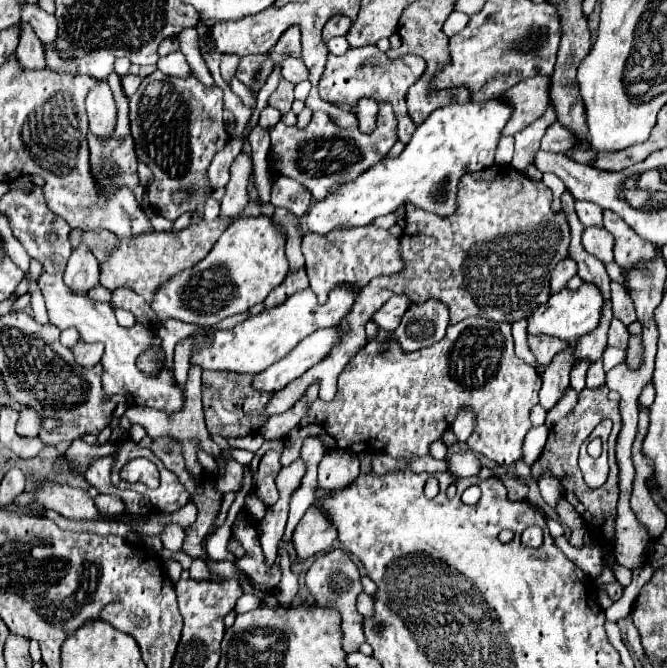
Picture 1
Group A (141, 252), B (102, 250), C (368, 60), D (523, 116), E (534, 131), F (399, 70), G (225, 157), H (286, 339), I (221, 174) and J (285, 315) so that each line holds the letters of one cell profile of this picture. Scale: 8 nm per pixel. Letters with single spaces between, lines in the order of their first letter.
A
B
C F
D
E
G I
H J

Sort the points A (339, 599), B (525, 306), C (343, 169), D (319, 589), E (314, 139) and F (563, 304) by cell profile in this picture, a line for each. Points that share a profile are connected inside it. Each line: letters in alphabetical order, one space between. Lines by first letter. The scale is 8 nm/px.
A D
B
C E
F

